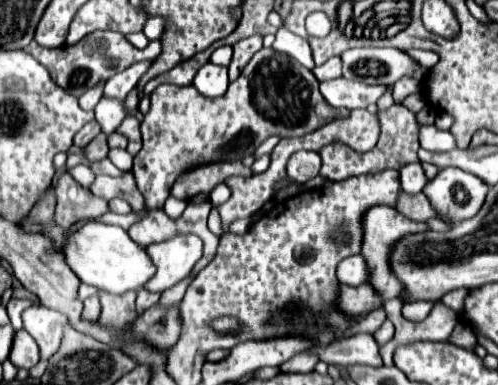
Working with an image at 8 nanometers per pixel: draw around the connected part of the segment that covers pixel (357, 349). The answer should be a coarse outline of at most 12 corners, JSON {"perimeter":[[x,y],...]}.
{"perimeter":[[371,334],[317,348],[327,364],[381,366]]}

